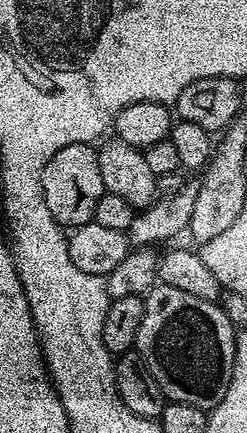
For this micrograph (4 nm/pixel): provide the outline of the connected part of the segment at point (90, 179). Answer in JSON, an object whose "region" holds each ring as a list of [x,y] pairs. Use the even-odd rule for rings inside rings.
{"region":[[[90,144],[61,147],[61,151],[57,151],[49,163],[45,163],[41,187],[45,207],[49,207],[53,219],[57,219],[59,225],[74,227],[89,223],[97,211],[97,199],[101,199],[105,191],[101,183],[98,152]]]}

